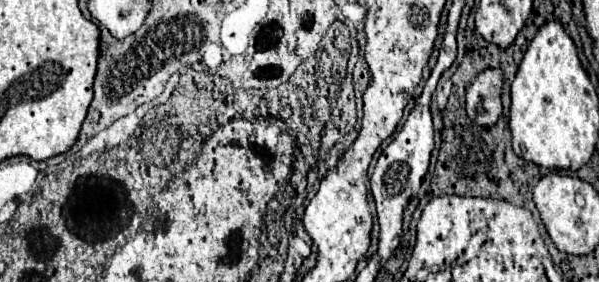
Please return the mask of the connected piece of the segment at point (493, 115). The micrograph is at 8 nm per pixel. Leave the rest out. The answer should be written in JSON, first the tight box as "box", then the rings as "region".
{"box":[465,68,503,126],"region":[[[485,68],[475,76],[471,86],[467,88],[465,110],[467,116],[479,126],[495,126],[501,118],[501,92],[503,92],[503,70],[501,68]]]}

